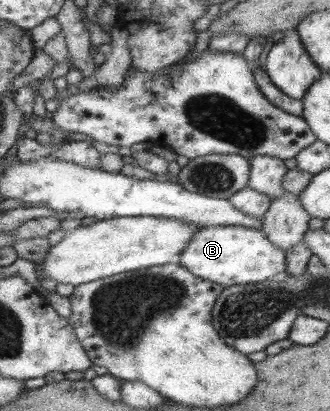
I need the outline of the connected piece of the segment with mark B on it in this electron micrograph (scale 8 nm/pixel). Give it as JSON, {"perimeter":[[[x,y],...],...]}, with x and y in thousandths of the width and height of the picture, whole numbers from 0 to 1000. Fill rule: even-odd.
{"perimeter":[[[700,547],[600,557],[545,616],[539,640],[582,667],[676,698],[806,684],[870,655],[867,613],[824,594],[791,557]]]}

